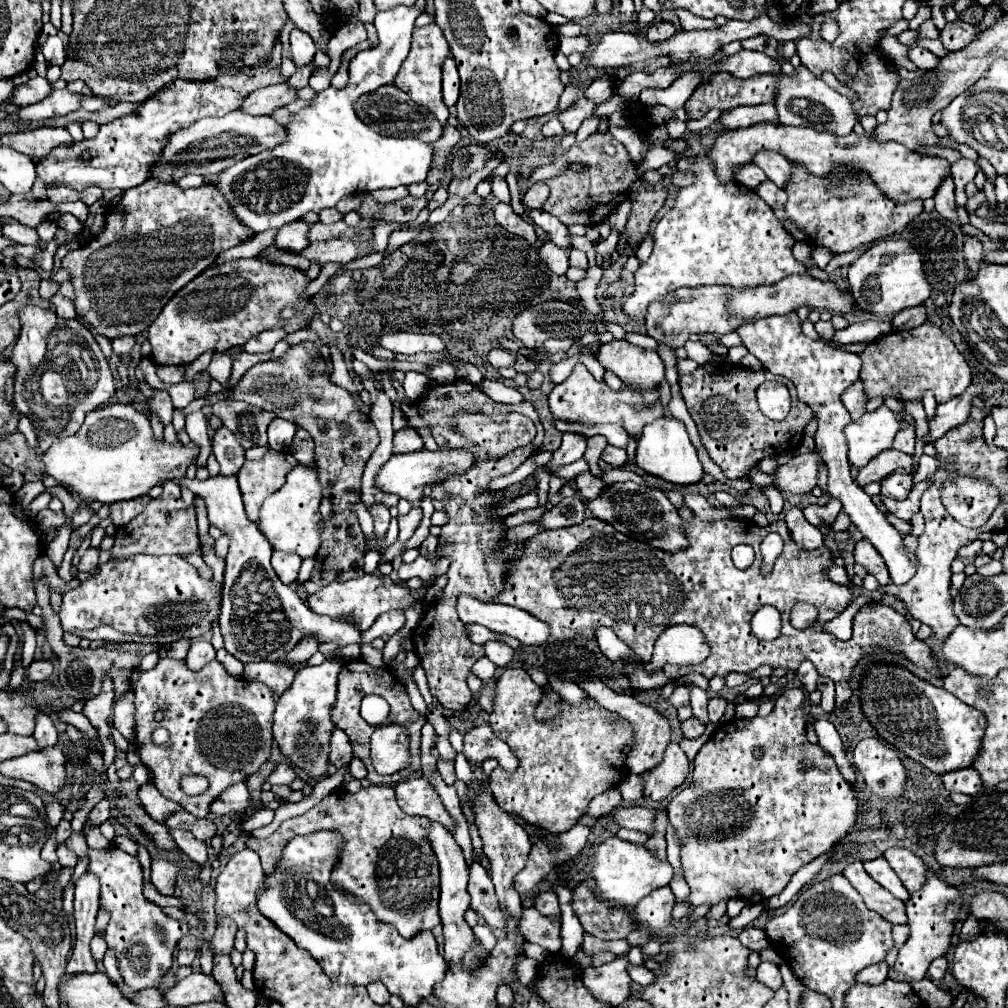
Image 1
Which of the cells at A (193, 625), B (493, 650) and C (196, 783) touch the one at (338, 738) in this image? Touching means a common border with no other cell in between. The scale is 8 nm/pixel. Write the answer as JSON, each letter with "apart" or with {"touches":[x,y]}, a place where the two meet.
{"A":"apart","B":"apart","C":"apart"}

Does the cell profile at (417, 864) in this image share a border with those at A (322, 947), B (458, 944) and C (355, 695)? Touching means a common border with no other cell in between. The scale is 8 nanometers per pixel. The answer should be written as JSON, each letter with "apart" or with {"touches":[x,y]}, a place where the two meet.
{"A":{"touches":[343,891]},"B":{"touches":[438,870]},"C":{"touches":[383,784]}}

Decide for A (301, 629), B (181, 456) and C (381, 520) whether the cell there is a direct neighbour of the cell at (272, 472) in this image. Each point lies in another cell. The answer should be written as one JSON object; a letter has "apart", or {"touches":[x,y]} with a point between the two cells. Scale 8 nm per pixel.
{"A":{"touches":[239,487]},"B":"apart","C":"apart"}

